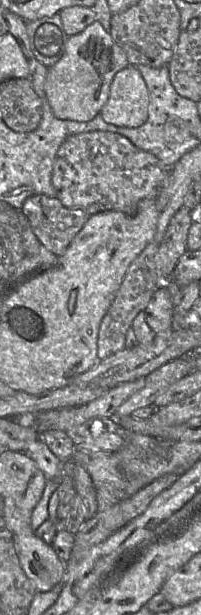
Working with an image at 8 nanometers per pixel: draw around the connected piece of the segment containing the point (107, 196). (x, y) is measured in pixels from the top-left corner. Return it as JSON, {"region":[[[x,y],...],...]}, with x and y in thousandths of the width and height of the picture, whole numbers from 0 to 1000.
{"region":[[[468,213],[338,223],[284,246],[259,301],[284,322],[343,340],[393,340],[468,350],[527,343],[587,343],[662,351],[697,327],[776,320],[836,288],[836,275],[751,249],[672,239],[647,228],[577,216]]]}

